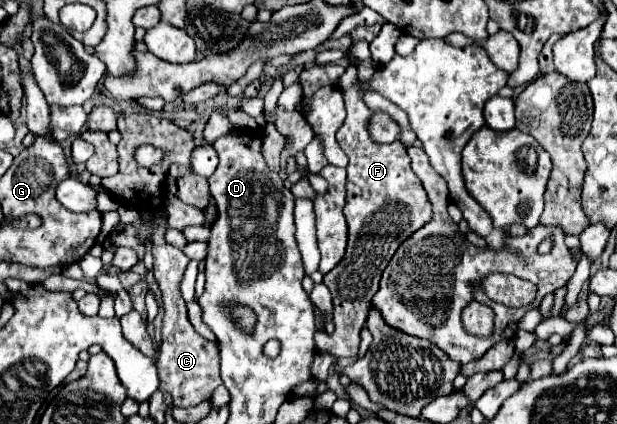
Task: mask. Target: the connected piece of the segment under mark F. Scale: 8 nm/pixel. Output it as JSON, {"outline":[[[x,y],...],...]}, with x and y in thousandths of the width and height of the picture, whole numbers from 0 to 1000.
{"outline":[[[562,158],[549,186],[549,205],[559,224],[562,281],[546,309],[546,337],[566,370],[562,394],[562,479],[559,512],[566,531],[566,573],[556,616],[524,653],[524,667],[540,696],[540,790],[527,781],[509,788],[511,814],[524,833],[540,833],[546,847],[575,847],[582,823],[582,781],[592,767],[595,738],[601,729],[601,705],[614,682],[618,644],[634,616],[643,583],[679,535],[692,531],[702,488],[695,479],[692,450],[666,399],[660,351],[653,337],[611,342],[595,318],[595,285],[601,257],[588,243],[588,210],[582,205],[579,163]]]}

